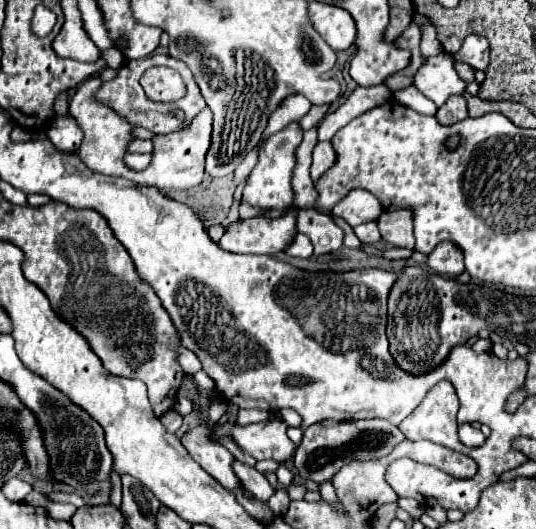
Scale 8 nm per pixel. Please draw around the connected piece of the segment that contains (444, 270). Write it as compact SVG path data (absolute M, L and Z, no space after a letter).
M440 243L434 253L428 255L428 267L442 277L458 277L464 273L462 251L454 243Z

